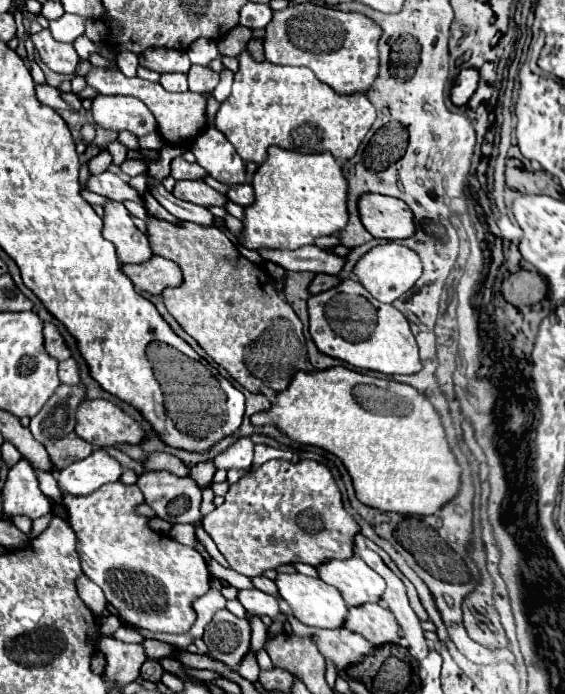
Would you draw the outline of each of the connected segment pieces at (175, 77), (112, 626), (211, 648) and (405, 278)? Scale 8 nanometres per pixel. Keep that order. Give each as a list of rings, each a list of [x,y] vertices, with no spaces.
[[[162,74],[162,76],[160,76],[160,84],[162,84],[168,92],[184,92],[184,90],[188,90],[186,74]]]
[[[109,615],[101,619],[100,631],[105,636],[112,637],[114,632],[121,626],[120,618],[116,615]]]
[[[226,608],[218,610],[202,636],[208,654],[214,660],[236,668],[250,648],[250,624],[246,618],[236,618]]]
[[[388,242],[388,244],[380,244],[374,246],[372,250],[368,250],[354,266],[354,274],[358,276],[358,282],[382,304],[392,304],[398,296],[402,296],[404,292],[408,292],[416,280],[422,274],[422,264],[416,252],[412,252],[406,246],[400,246],[396,242]]]

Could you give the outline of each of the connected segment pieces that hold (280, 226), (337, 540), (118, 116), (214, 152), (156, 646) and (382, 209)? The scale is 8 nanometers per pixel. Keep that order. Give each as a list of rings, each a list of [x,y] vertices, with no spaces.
[[[278,146],[268,148],[268,158],[252,178],[254,202],[244,208],[242,232],[236,240],[248,250],[296,250],[314,244],[320,236],[340,232],[348,222],[346,180],[342,166],[330,154],[296,154]]]
[[[270,460],[270,462],[262,464],[262,466],[258,466],[256,470],[250,470],[246,476],[242,476],[236,484],[230,486],[230,490],[228,490],[226,496],[224,496],[224,504],[222,504],[222,506],[216,506],[216,510],[210,512],[210,514],[204,518],[204,528],[206,528],[206,532],[212,536],[212,540],[216,542],[218,550],[222,552],[222,556],[228,560],[230,568],[236,570],[236,572],[240,572],[240,574],[244,574],[244,576],[248,576],[248,578],[252,578],[252,576],[262,576],[264,570],[276,568],[276,566],[280,566],[280,564],[304,562],[304,564],[310,564],[310,566],[318,566],[320,562],[326,562],[326,560],[332,560],[332,558],[344,560],[344,558],[352,556],[352,538],[358,534],[358,524],[356,524],[356,520],[344,510],[340,490],[338,490],[338,486],[336,486],[336,482],[334,482],[330,470],[328,470],[324,464],[318,464],[318,462],[314,462],[314,460],[300,460],[300,462],[296,462],[296,464],[284,462],[284,460]]]
[[[96,96],[92,100],[92,120],[104,130],[128,130],[134,136],[156,132],[156,118],[146,104],[132,96]]]
[[[206,128],[190,150],[196,156],[196,162],[218,182],[228,186],[246,182],[246,164],[220,130]]]
[[[144,640],[142,642],[144,646],[144,652],[148,658],[154,658],[154,660],[160,660],[164,656],[172,656],[172,646],[166,644],[166,642],[158,642],[158,640]]]
[[[366,192],[358,200],[358,214],[374,238],[398,240],[414,234],[412,212],[398,198]]]

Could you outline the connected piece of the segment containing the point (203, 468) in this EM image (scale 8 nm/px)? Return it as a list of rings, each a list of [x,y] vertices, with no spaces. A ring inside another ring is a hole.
[[[202,462],[202,464],[196,464],[192,470],[190,470],[190,476],[196,480],[196,484],[200,486],[200,490],[212,486],[212,476],[214,476],[216,468],[212,462]]]

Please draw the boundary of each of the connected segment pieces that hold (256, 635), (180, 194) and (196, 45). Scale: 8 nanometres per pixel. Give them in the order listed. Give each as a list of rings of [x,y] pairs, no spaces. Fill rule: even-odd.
[[[252,618],[252,652],[256,654],[264,642],[266,642],[266,634],[268,634],[268,628],[262,624],[260,618]]]
[[[178,180],[172,194],[180,200],[186,200],[198,206],[224,206],[228,200],[226,196],[222,196],[220,192],[216,192],[214,188],[210,188],[200,180]]]
[[[198,38],[196,42],[192,42],[192,46],[186,50],[192,64],[200,64],[200,66],[208,66],[210,60],[218,58],[218,48],[216,48],[216,42],[214,40],[208,40],[208,38]]]

